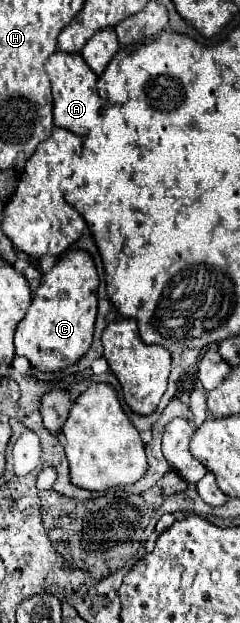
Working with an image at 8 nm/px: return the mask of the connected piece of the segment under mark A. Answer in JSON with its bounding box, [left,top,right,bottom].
[45,50,101,136]

